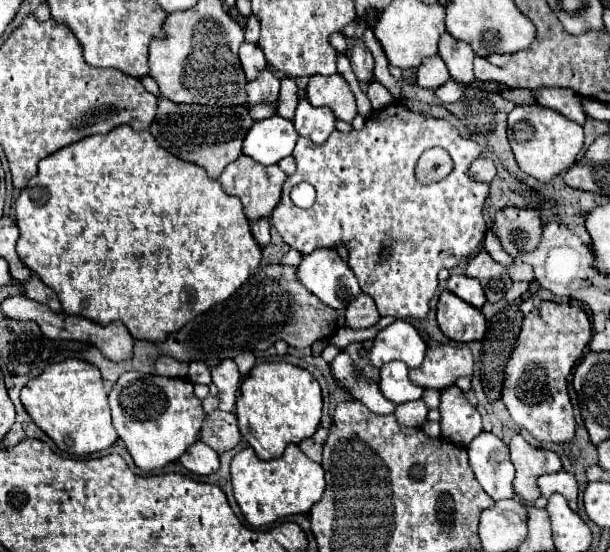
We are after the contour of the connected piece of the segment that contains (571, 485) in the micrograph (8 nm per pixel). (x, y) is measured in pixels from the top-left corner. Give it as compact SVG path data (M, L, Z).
M560 470L560 472L554 472L554 474L538 476L538 488L540 488L540 494L542 494L544 498L548 498L552 492L560 492L560 494L568 500L568 506L570 506L572 510L576 510L578 484L576 484L576 480L572 478L572 474Z

